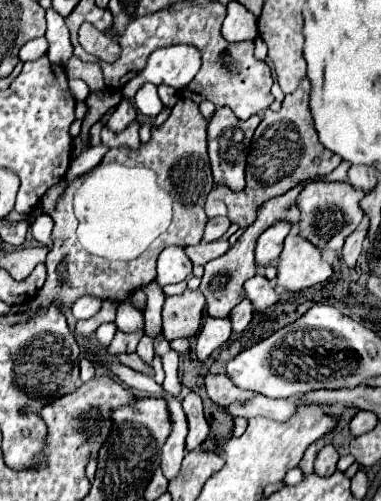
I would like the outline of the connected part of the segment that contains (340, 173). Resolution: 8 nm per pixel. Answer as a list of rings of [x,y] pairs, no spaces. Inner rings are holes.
[[[342,161],[330,175],[324,175],[324,177],[318,177],[318,179],[324,179],[324,181],[346,181],[346,171],[348,171],[350,163],[348,161]]]

